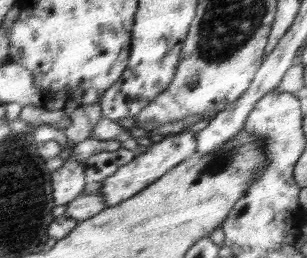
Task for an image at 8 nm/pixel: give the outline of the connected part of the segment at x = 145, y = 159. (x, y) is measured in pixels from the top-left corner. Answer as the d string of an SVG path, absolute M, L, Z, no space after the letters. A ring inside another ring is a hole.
M188 130L168 135L163 141L153 144L147 153L141 154L132 163L124 165L113 177L103 183L101 195L104 197L106 206L115 207L135 198L136 195L147 190L152 184L159 182L176 167L187 162L197 152L196 132Z

